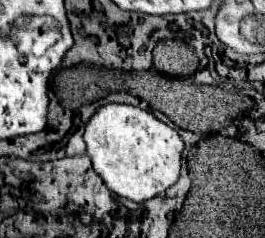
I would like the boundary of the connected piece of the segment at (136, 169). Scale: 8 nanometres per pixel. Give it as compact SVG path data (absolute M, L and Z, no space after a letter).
M104 104L88 120L84 140L94 170L112 192L132 202L146 202L166 192L180 176L184 142L152 112L128 104Z

